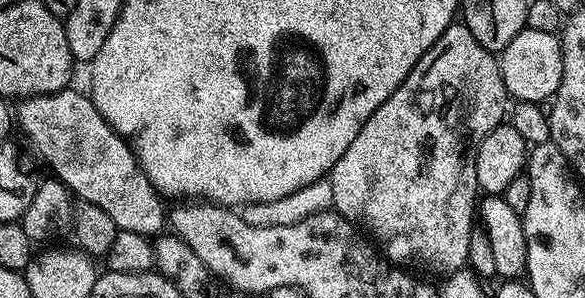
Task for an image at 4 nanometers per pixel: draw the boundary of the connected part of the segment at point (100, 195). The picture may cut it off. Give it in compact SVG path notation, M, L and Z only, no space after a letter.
M74 88L58 90L52 94L38 94L36 98L24 98L17 106L17 126L35 145L35 150L51 165L50 173L67 185L76 199L101 208L109 215L109 220L117 224L120 230L137 232L148 236L159 236L165 230L165 206L160 191L149 180L141 168L131 143L103 119L101 112L86 93Z

